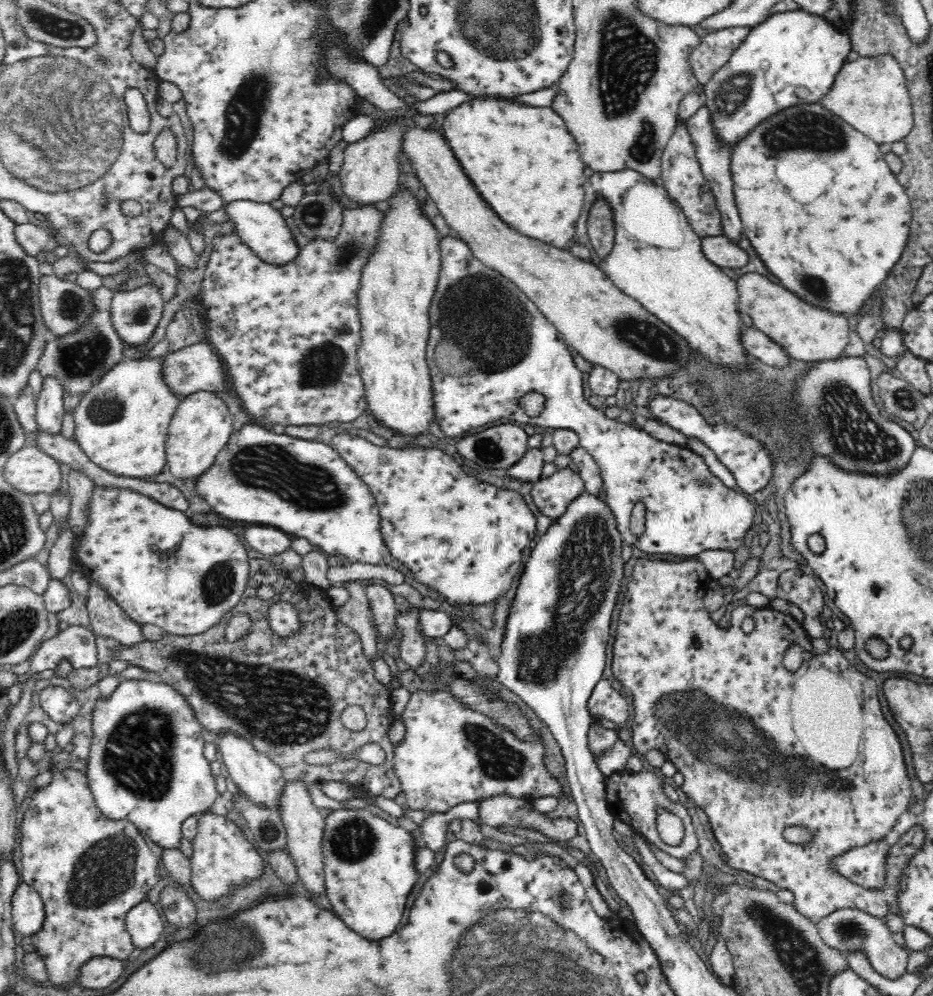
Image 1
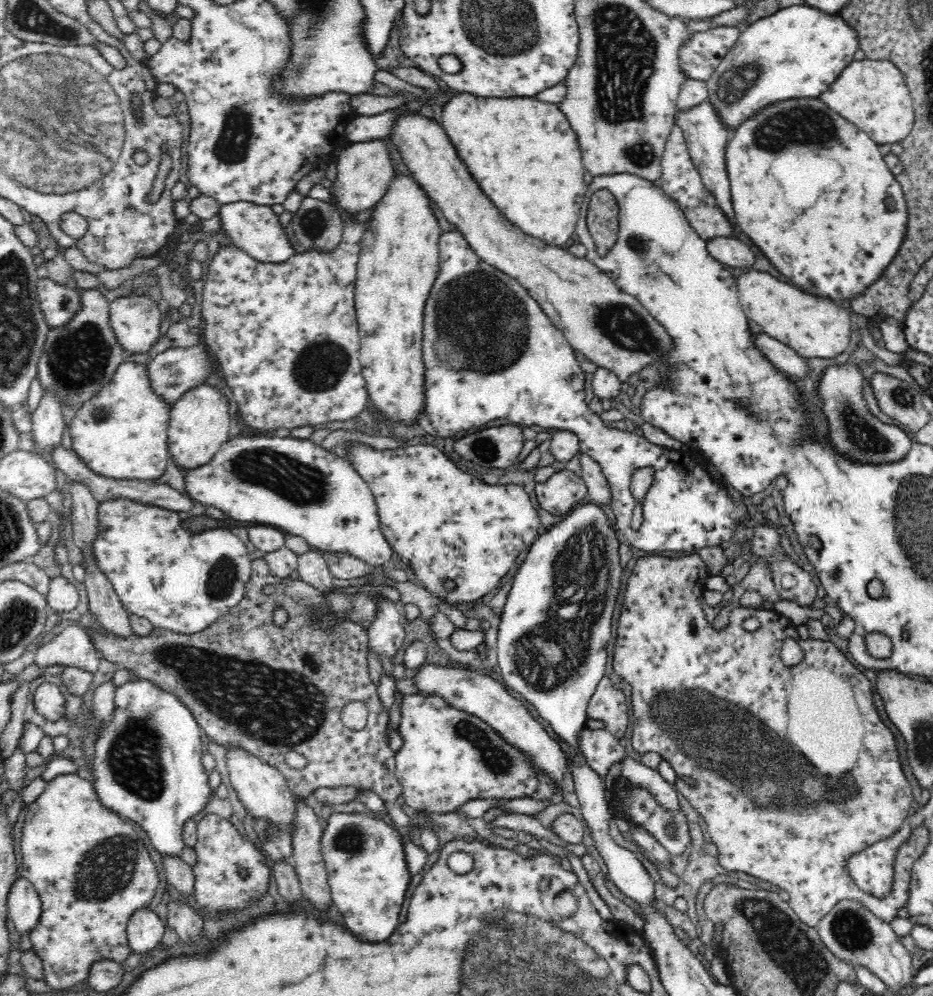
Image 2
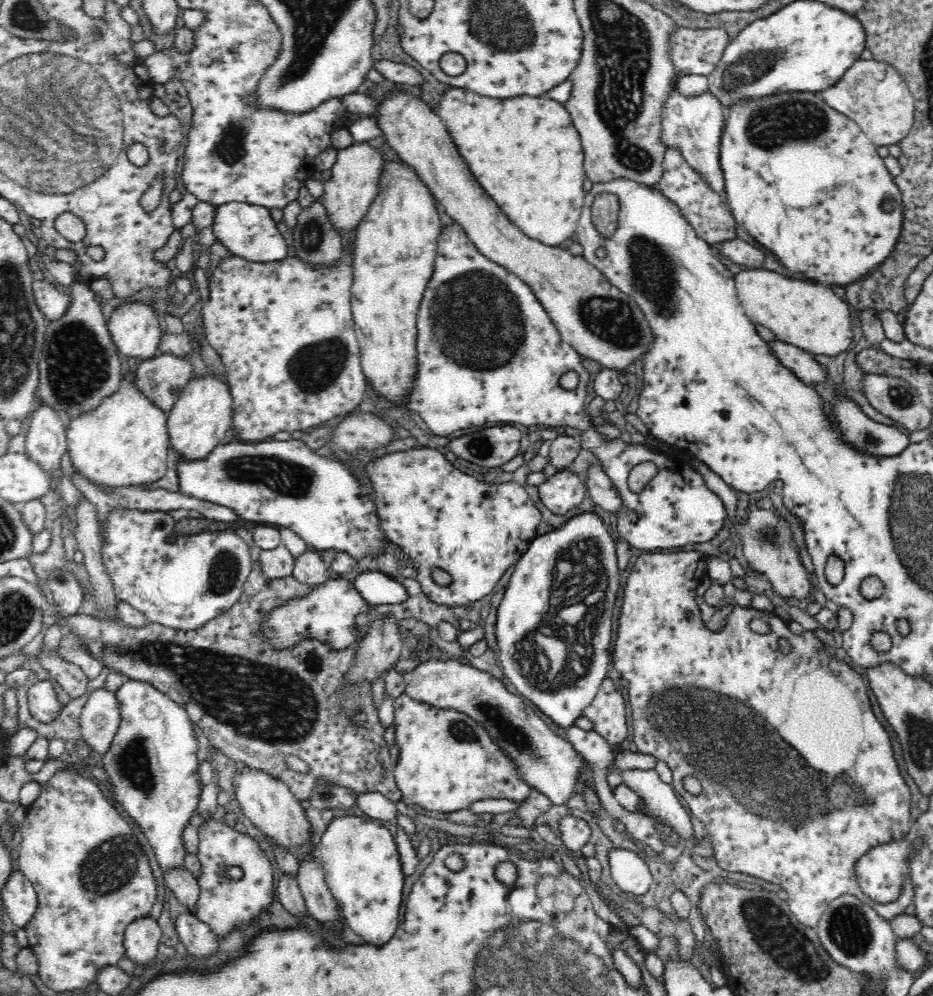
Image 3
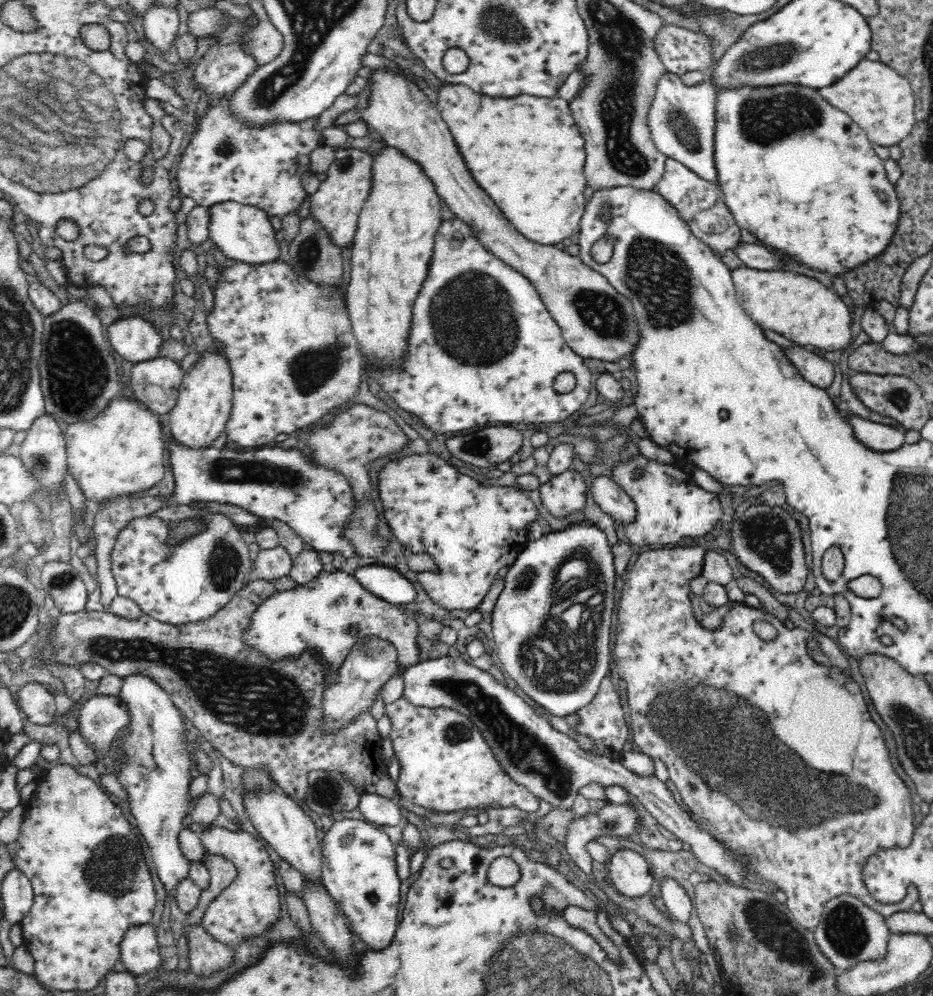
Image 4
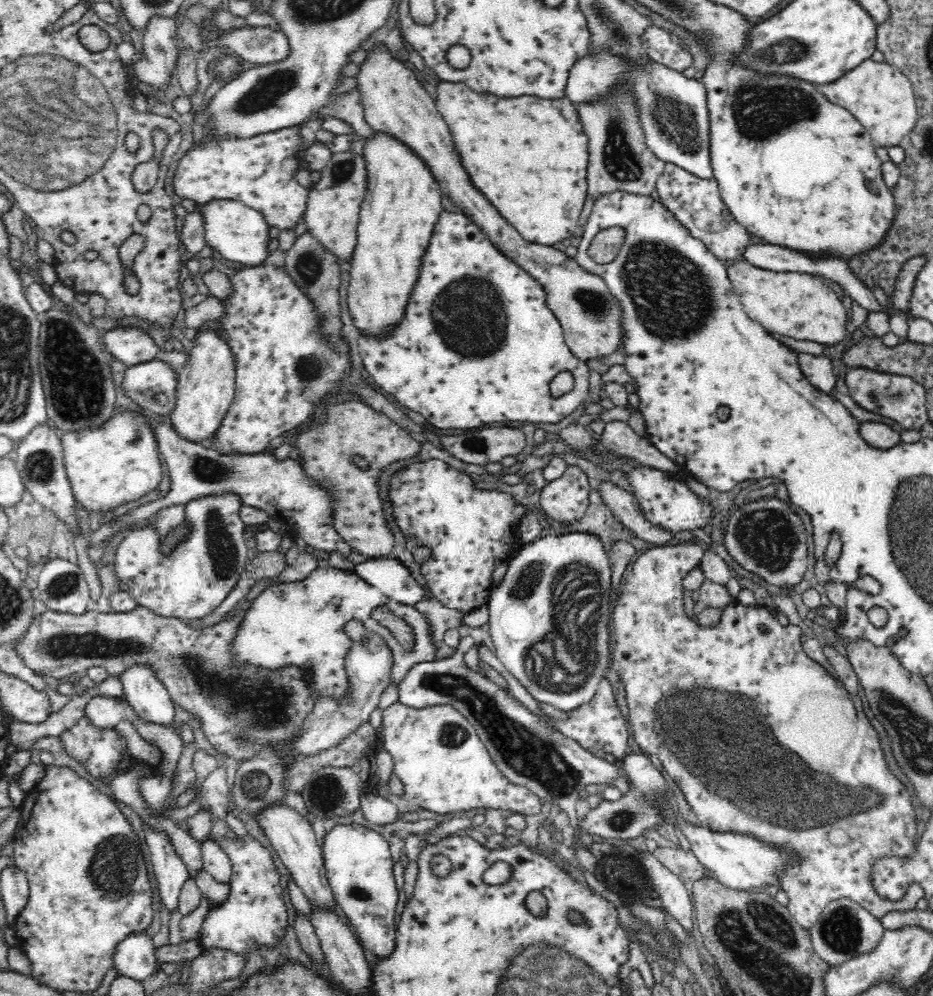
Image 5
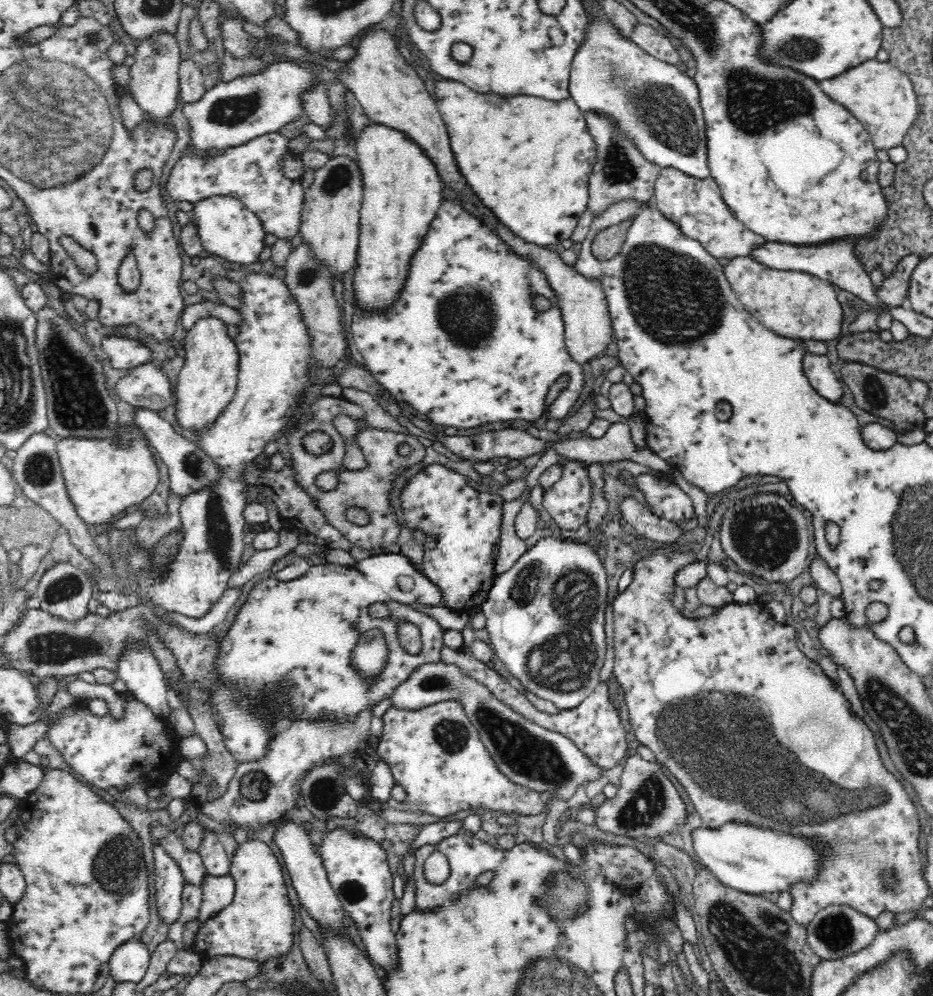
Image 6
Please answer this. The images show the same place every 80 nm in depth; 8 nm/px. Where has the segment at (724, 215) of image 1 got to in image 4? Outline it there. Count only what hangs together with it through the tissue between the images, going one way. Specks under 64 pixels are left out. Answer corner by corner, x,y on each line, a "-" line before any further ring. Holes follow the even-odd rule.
666,74
650,108
650,129
658,150
667,158
682,162
692,172
708,182
717,184
718,171
714,156
714,142
717,131
718,92
709,81
688,86
680,79
680,75

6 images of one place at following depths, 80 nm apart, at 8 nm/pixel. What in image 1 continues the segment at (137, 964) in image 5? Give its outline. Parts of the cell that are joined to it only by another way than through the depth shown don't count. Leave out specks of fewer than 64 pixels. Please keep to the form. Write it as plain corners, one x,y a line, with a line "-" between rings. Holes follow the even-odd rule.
148,899
138,901
126,914
125,927
136,948
142,949
154,944
163,933
163,922
156,904

